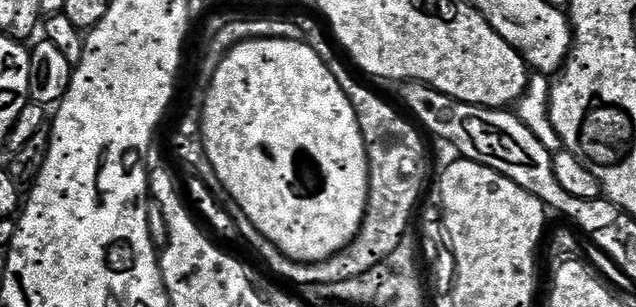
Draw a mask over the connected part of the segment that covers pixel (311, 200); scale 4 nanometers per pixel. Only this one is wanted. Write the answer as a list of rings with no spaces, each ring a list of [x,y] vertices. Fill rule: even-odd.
[[[303,39],[241,40],[228,51],[226,58],[222,58],[203,100],[204,153],[208,155],[210,166],[214,166],[214,174],[218,174],[228,196],[234,198],[234,202],[238,202],[238,206],[242,206],[246,218],[250,218],[250,222],[254,222],[256,229],[264,235],[264,239],[274,242],[274,246],[278,246],[278,250],[282,250],[282,254],[286,254],[292,261],[297,260],[303,264],[322,262],[347,248],[348,243],[356,237],[364,222],[368,205],[368,151],[364,145],[362,130],[358,126],[354,101],[344,93],[342,86],[338,86],[338,78],[334,78],[334,74],[330,74],[330,70],[326,70],[326,62],[322,62],[322,58],[318,58],[316,51],[305,44]]]

